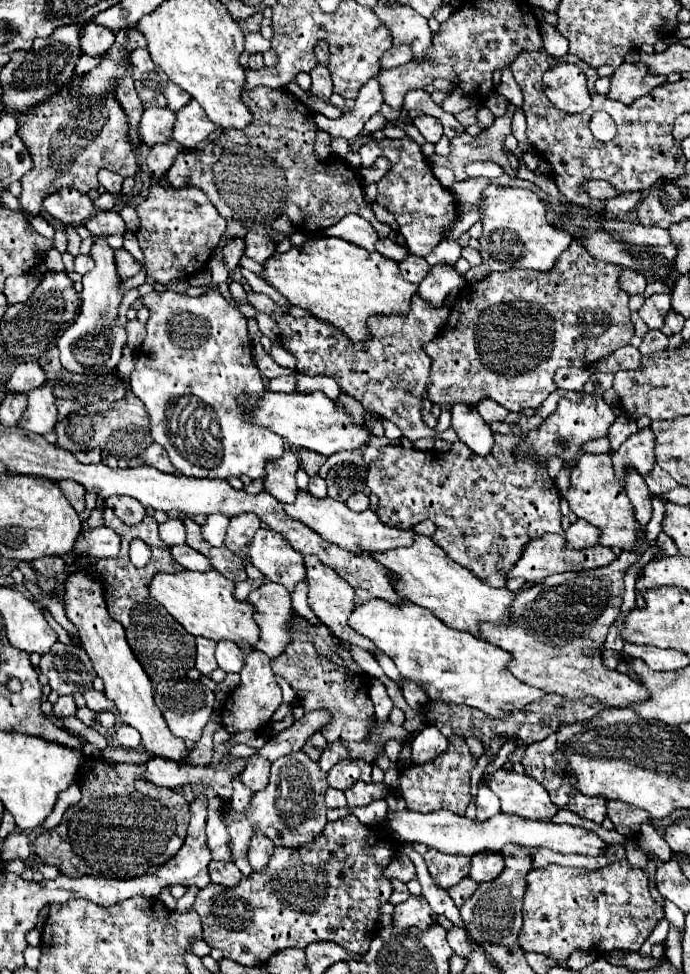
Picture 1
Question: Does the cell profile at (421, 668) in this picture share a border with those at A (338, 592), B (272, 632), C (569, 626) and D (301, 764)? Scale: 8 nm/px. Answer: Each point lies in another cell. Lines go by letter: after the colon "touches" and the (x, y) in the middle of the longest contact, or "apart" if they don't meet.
A: touches (359, 632)
B: apart
C: touches (511, 663)
D: apart

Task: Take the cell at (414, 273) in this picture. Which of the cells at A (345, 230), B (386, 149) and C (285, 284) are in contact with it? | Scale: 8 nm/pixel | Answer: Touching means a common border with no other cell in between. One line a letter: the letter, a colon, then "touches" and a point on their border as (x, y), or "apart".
A: apart
B: touches (416, 256)
C: touches (403, 276)

